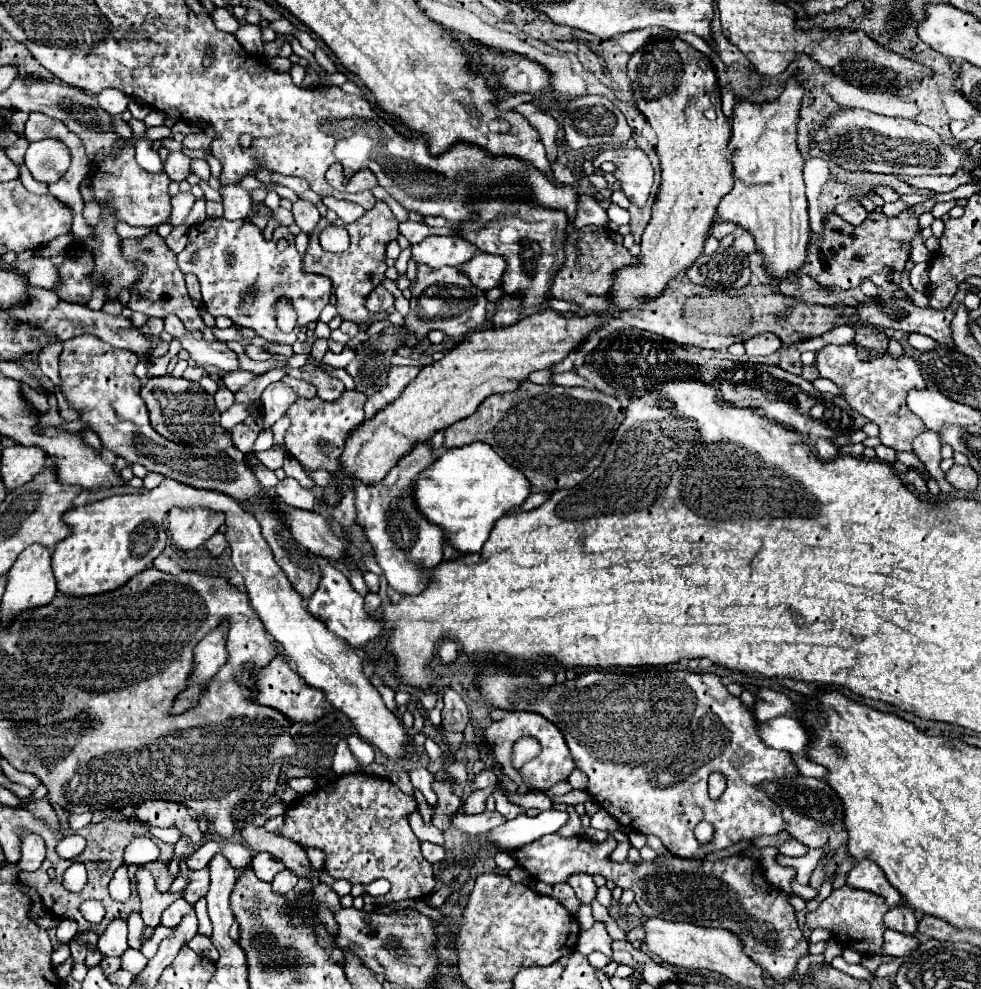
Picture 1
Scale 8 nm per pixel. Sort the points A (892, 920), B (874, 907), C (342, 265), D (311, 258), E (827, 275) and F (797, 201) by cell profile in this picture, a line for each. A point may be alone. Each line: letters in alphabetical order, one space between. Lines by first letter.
A
B
C D
E
F

